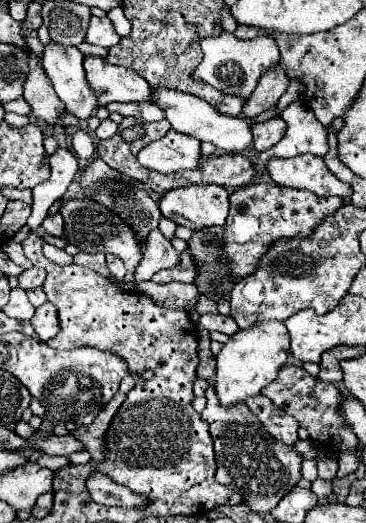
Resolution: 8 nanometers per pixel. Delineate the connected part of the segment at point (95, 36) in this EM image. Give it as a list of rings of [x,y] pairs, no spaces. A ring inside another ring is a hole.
[[[91,17],[85,41],[99,47],[113,47],[121,41],[121,37],[115,33],[109,17]]]

